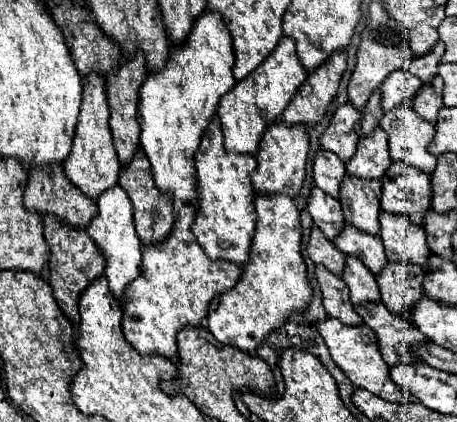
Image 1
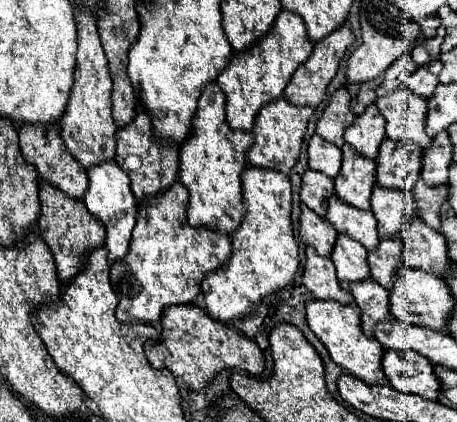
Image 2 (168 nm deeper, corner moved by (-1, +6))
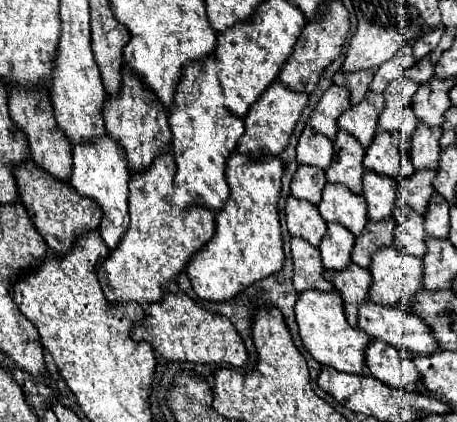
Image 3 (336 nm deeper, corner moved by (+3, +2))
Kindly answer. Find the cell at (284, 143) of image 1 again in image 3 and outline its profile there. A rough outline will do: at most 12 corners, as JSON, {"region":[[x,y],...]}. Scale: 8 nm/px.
{"region":[[271,83],[253,103],[237,153],[285,151],[309,97]]}

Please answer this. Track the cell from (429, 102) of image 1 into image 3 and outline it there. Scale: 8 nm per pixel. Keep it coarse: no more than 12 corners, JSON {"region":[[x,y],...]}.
{"region":[[441,49],[425,55],[405,75],[419,85],[429,83]]}

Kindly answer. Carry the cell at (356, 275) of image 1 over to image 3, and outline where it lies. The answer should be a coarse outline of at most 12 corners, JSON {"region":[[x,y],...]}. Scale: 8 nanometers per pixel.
{"region":[[327,223],[319,245],[323,265],[341,271],[351,265],[353,233]]}

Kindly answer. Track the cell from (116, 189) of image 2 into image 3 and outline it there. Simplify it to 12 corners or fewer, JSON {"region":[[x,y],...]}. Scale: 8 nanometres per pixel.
{"region":[[109,135],[73,147],[71,185],[101,207],[109,249],[129,227],[129,167]]}

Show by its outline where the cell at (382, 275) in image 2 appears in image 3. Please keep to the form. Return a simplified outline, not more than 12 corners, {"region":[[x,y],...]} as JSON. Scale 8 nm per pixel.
{"region":[[393,219],[367,221],[351,261],[369,269],[377,249],[393,245]]}

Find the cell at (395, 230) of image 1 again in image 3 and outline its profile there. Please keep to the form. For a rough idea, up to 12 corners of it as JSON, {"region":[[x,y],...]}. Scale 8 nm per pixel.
{"region":[[365,171],[363,197],[371,221],[393,219],[395,179]]}

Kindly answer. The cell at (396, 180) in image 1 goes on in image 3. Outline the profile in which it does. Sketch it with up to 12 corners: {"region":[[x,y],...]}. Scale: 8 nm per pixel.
{"region":[[377,133],[363,159],[365,169],[397,179],[405,137]]}

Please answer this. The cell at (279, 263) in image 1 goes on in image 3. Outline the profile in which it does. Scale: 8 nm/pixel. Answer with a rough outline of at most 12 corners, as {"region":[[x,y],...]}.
{"region":[[233,153],[217,233],[187,265],[227,301],[285,265],[283,163]]}

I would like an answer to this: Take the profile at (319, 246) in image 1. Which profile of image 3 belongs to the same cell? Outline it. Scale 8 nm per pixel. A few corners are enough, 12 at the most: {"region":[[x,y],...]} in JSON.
{"region":[[289,197],[287,229],[319,247],[327,233],[315,205]]}

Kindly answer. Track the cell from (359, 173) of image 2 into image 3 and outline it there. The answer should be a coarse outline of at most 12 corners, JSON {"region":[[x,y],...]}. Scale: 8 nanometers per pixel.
{"region":[[339,131],[329,183],[361,193],[365,147]]}

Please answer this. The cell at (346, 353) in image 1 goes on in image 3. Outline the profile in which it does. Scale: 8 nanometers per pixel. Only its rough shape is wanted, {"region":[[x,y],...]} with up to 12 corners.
{"region":[[337,291],[295,303],[307,351],[327,367],[363,375],[371,339],[345,321]]}

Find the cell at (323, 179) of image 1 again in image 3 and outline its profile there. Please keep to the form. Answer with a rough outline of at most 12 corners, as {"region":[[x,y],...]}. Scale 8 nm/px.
{"region":[[311,127],[297,143],[301,165],[327,169],[333,143]]}

